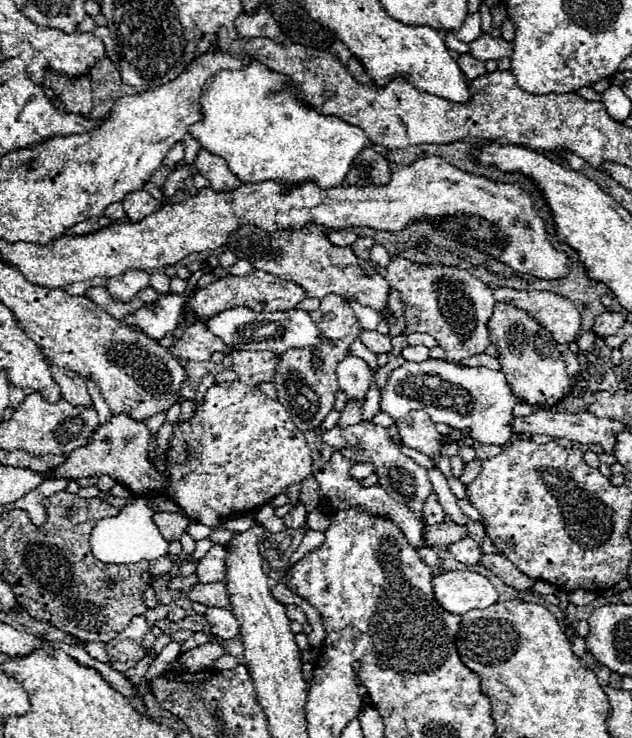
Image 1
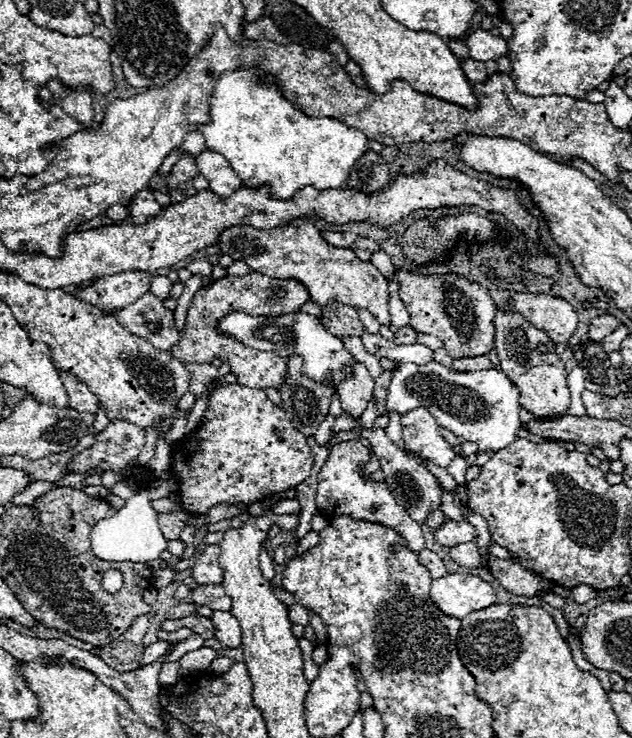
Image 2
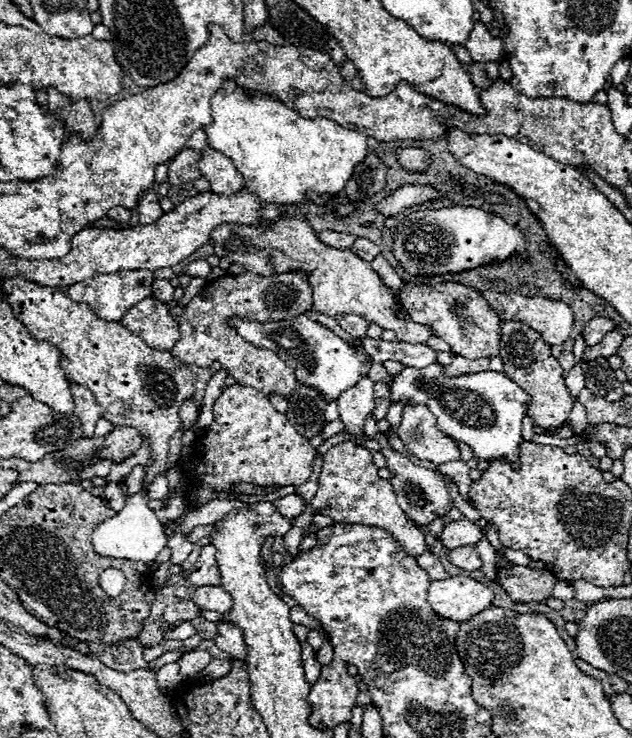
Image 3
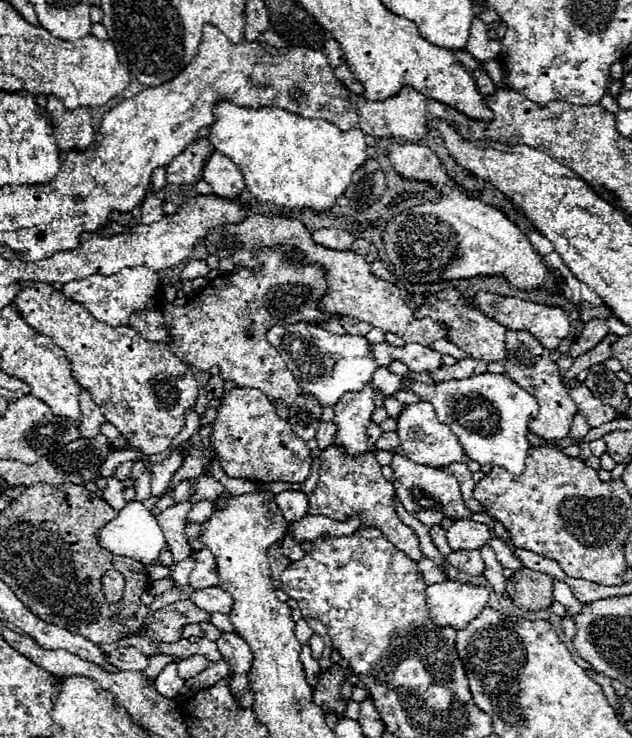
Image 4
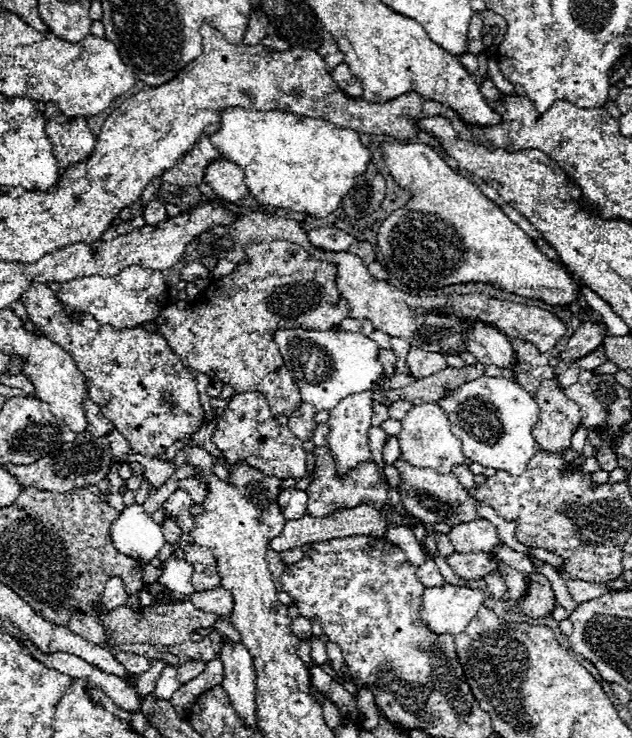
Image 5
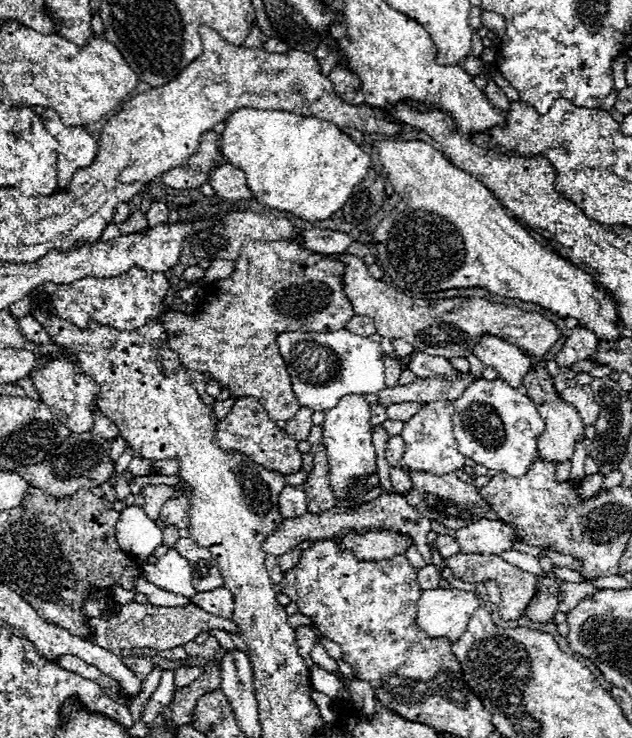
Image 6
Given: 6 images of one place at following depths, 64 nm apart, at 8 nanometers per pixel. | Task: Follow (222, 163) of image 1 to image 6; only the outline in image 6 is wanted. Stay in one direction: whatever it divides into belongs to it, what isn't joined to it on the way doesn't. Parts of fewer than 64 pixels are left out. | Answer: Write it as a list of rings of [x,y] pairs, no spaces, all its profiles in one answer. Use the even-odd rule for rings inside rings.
[[[226,164],[214,170],[214,174],[210,174],[210,186],[220,198],[226,198],[226,200],[236,202],[236,200],[252,198],[252,192],[248,190],[248,184],[246,184],[246,174],[234,168],[232,164]]]

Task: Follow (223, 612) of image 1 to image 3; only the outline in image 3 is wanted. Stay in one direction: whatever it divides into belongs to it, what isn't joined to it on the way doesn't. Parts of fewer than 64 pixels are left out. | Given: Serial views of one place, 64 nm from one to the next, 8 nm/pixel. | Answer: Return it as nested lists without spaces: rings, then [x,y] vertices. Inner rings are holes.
[[[218,624],[218,636],[214,638],[214,642],[222,652],[230,654],[230,660],[246,662],[248,646],[242,638],[242,632],[232,624]]]

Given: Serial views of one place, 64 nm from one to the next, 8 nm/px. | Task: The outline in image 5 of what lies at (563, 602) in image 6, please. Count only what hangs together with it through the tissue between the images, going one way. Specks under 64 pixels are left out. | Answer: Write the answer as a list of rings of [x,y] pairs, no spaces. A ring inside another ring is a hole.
[[[568,580],[566,586],[568,586],[568,592],[570,592],[570,596],[572,596],[572,600],[576,604],[582,604],[584,600],[590,600],[590,598],[596,598],[598,594],[606,594],[608,592],[602,584],[584,582],[584,580]]]

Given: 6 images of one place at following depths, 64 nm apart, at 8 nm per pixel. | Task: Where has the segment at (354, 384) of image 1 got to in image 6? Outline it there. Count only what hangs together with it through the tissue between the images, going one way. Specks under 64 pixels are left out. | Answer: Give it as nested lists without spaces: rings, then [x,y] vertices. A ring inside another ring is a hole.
[[[350,394],[342,398],[334,408],[324,412],[322,422],[322,444],[328,456],[328,482],[332,494],[338,500],[346,500],[350,488],[364,476],[372,476],[376,472],[376,450],[372,446],[372,424],[370,424],[370,406],[364,402],[364,396]]]

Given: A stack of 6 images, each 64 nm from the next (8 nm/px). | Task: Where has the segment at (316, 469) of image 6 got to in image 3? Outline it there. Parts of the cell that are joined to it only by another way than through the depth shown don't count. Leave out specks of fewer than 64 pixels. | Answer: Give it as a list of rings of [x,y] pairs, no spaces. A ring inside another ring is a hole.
[[[340,442],[324,454],[324,464],[320,472],[318,492],[312,498],[314,514],[326,514],[334,518],[334,522],[348,522],[348,524],[368,524],[386,528],[388,534],[414,558],[418,558],[426,550],[424,534],[408,516],[398,508],[394,488],[388,480],[378,476],[378,468],[372,460],[372,452],[352,442]]]

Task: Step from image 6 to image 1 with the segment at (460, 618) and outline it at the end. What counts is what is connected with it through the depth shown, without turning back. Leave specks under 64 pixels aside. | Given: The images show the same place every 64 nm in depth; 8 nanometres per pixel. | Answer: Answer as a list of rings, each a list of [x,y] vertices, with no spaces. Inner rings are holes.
[[[454,570],[436,576],[432,590],[440,606],[456,616],[464,616],[470,610],[484,610],[498,602],[498,592],[490,580],[468,570]]]

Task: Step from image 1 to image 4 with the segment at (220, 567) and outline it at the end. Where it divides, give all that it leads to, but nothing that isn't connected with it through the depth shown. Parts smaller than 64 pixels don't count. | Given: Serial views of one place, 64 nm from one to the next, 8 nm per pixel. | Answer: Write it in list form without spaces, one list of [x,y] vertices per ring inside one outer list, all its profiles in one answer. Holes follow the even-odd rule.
[[[200,548],[192,552],[194,556],[194,570],[190,574],[190,586],[194,590],[200,588],[210,588],[210,586],[218,586],[218,570],[216,570],[216,560],[212,556],[212,552],[208,548]]]

